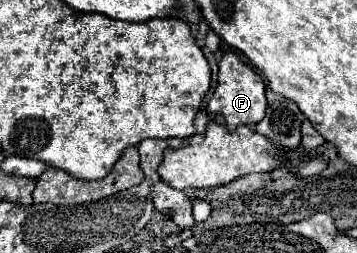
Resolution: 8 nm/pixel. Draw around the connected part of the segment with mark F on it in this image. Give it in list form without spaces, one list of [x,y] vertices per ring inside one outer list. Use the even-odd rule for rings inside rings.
[[[225,53],[219,61],[219,79],[217,89],[213,91],[207,111],[221,113],[227,121],[227,129],[235,131],[239,125],[255,125],[265,117],[267,99],[265,99],[265,83],[259,73],[255,73],[247,63],[243,63],[235,53]]]

